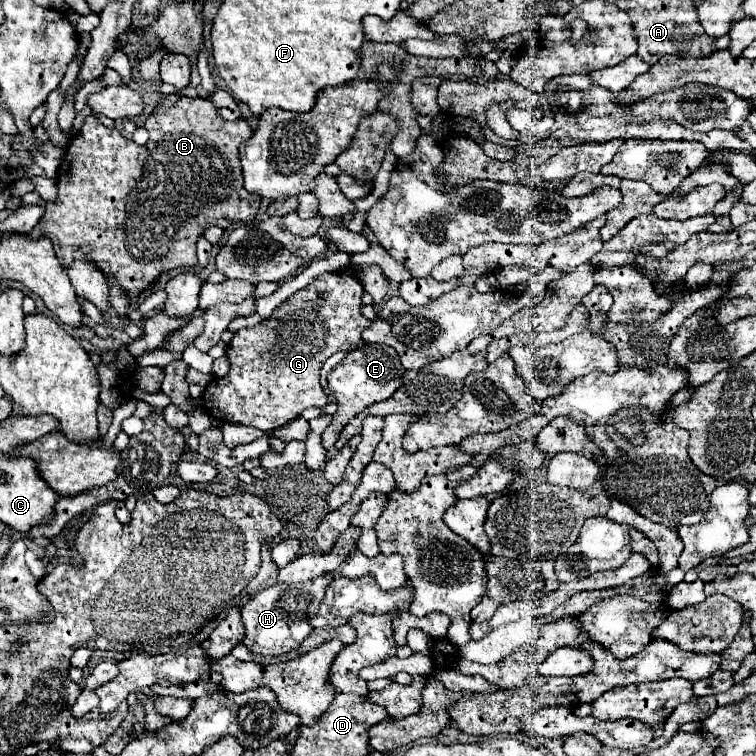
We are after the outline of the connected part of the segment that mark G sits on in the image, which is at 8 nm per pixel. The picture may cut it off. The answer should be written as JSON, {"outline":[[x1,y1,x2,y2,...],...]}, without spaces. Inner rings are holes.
{"outline":[[346,272,322,274,310,286,298,290,288,300,284,300,270,318,262,320,254,328,238,330,232,342,226,346,226,358,230,360,230,370,224,378,214,378,202,394,204,410,222,420,244,426,254,426,260,430,274,430,290,420,298,418,302,410,312,406,328,404,328,398,320,386,320,368,334,352,352,352,364,344,362,330,370,328,370,320,360,314,364,288,358,278]]}

